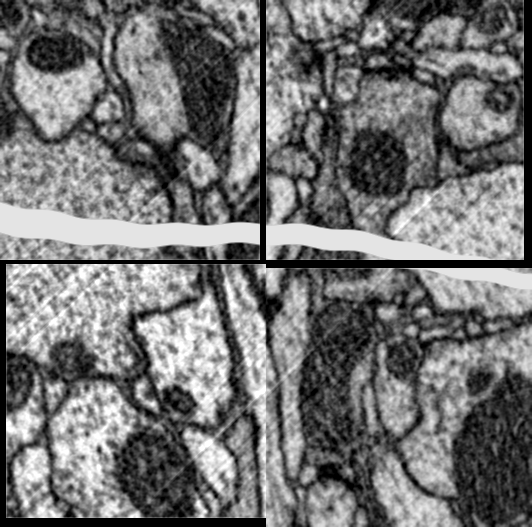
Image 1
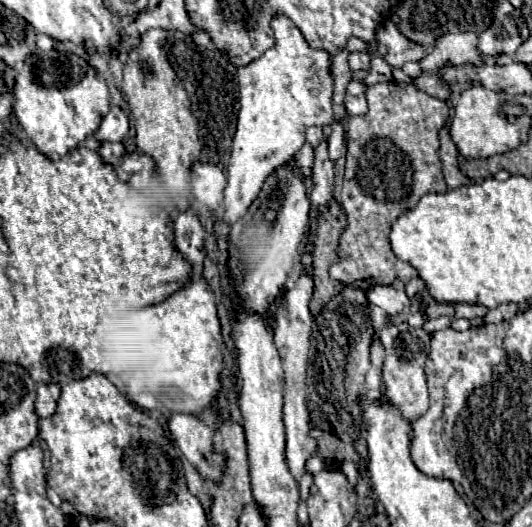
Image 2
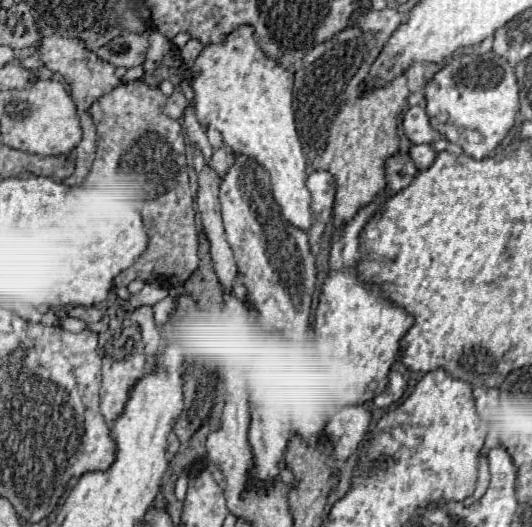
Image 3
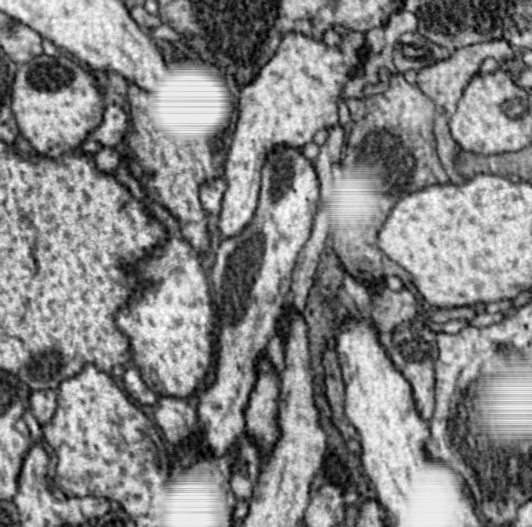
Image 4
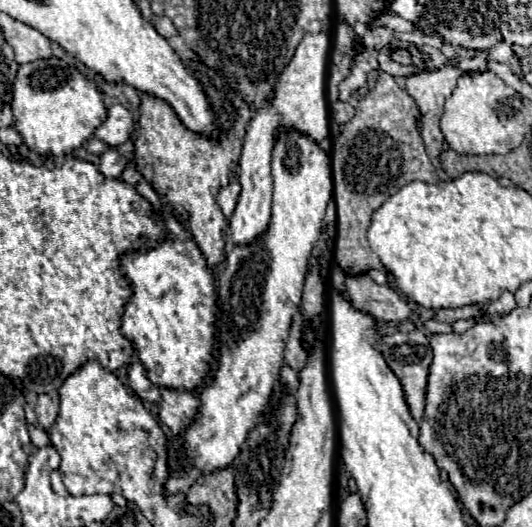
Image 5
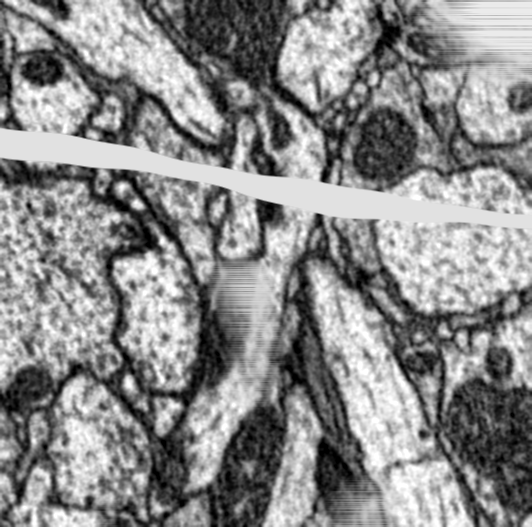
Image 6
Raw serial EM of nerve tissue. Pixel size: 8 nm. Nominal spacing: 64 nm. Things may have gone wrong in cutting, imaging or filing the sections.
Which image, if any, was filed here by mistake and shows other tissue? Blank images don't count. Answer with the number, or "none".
none

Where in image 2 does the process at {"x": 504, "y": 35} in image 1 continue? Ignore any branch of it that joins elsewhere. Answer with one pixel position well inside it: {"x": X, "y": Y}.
{"x": 508, "y": 33}

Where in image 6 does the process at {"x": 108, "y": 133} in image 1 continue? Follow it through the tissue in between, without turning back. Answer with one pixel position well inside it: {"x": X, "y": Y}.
{"x": 104, "y": 177}

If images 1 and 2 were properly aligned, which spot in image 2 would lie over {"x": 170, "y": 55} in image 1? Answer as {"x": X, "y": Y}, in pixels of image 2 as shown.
{"x": 175, "y": 69}

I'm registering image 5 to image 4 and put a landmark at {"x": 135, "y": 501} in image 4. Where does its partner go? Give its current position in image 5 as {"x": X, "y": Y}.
{"x": 142, "y": 501}

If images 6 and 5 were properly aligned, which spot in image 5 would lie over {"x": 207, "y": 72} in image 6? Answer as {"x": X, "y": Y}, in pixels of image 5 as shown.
{"x": 217, "y": 82}

